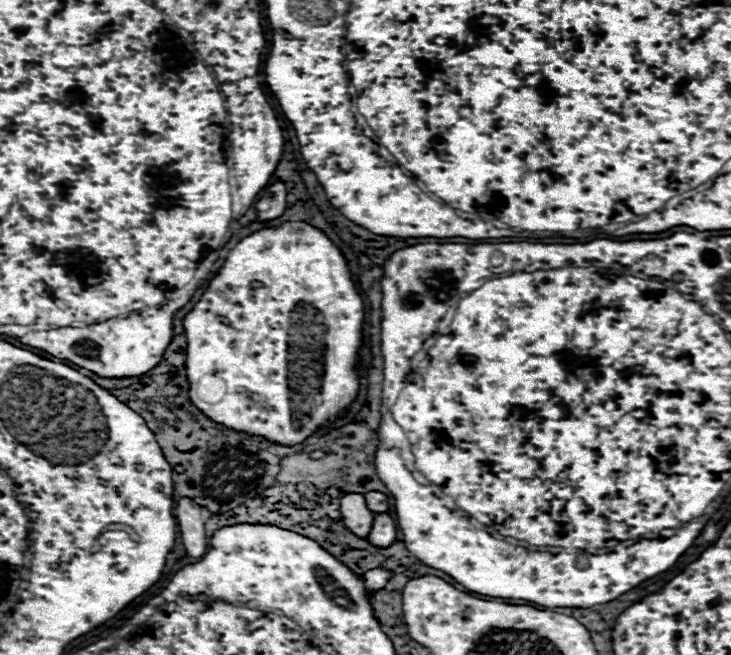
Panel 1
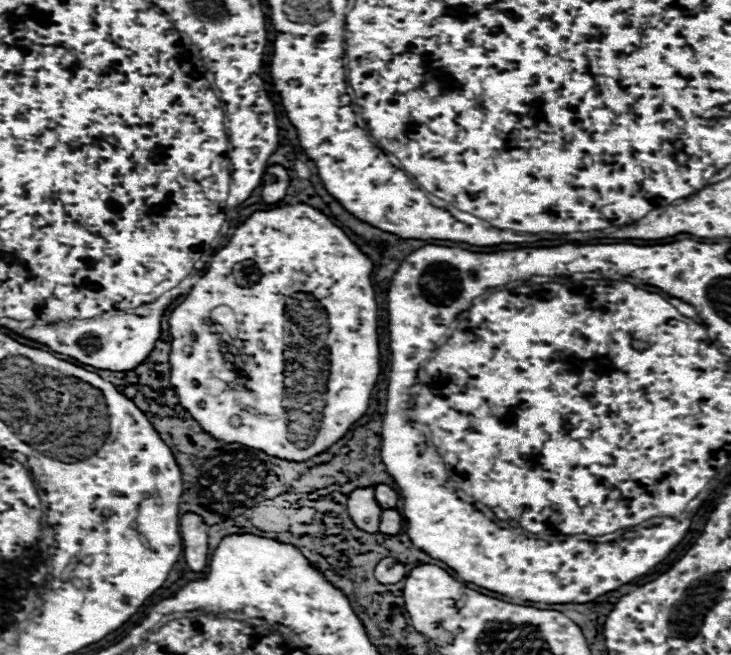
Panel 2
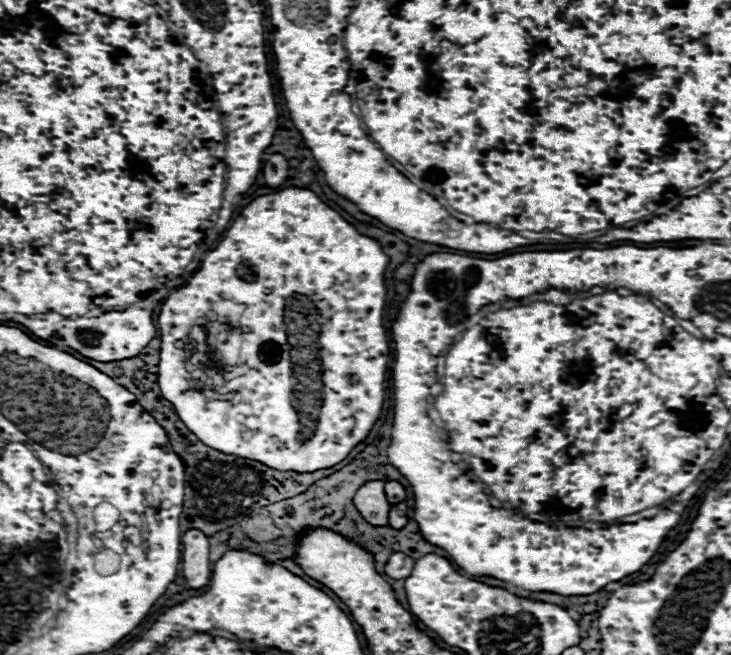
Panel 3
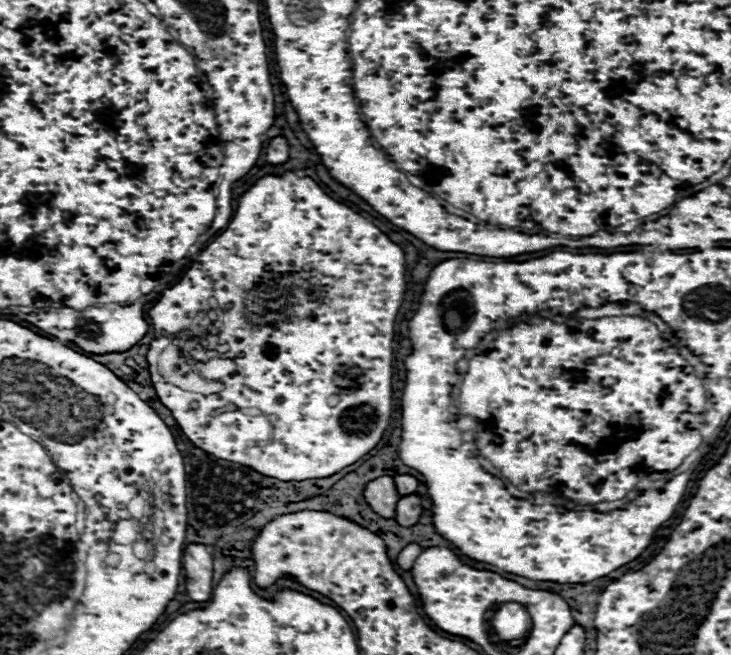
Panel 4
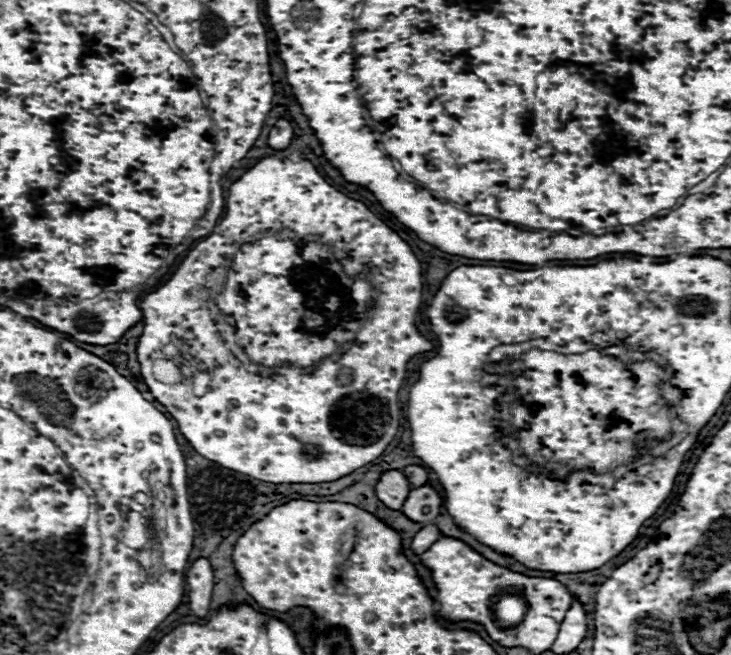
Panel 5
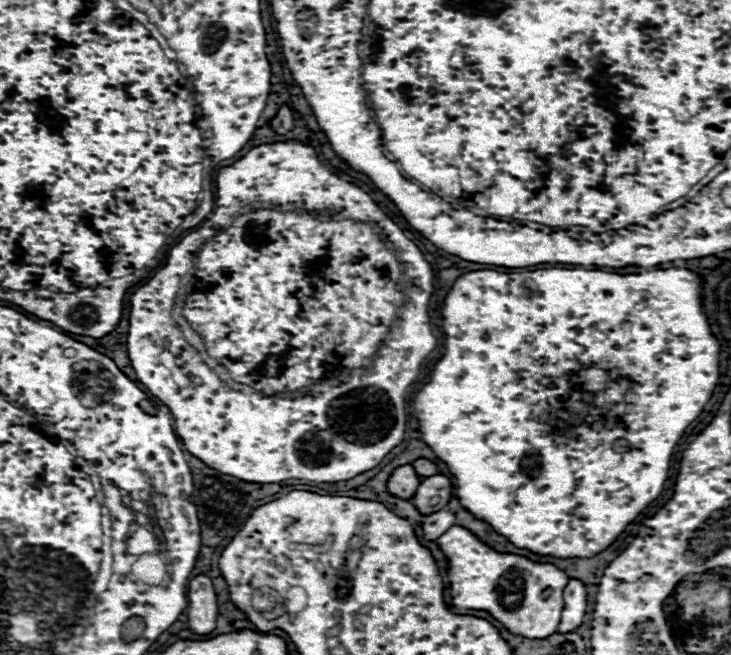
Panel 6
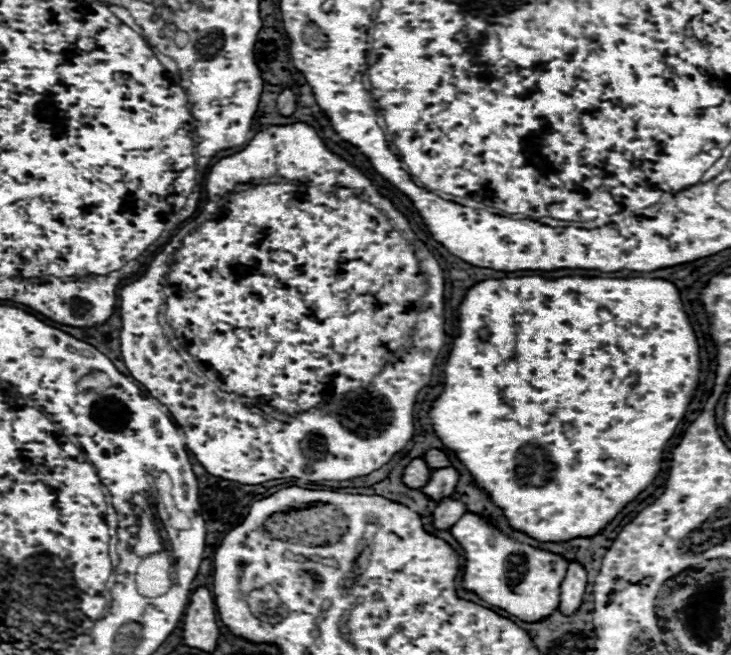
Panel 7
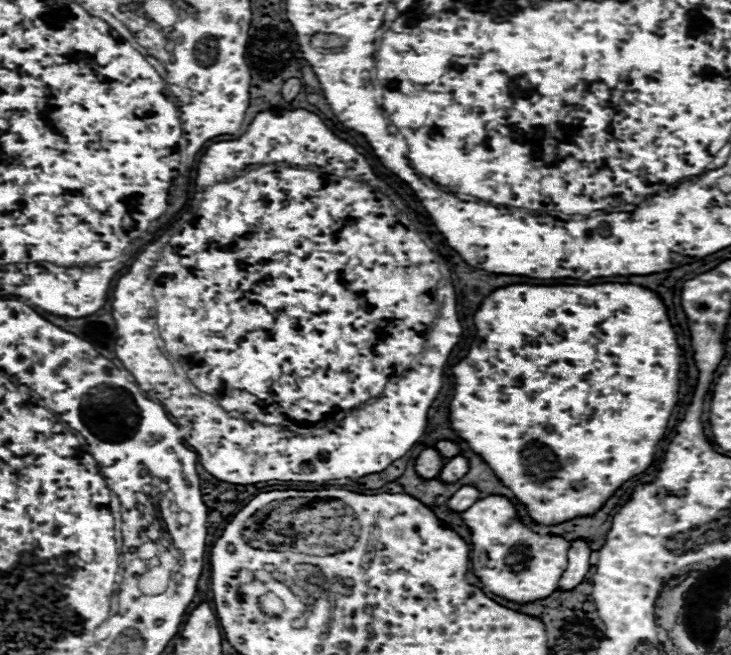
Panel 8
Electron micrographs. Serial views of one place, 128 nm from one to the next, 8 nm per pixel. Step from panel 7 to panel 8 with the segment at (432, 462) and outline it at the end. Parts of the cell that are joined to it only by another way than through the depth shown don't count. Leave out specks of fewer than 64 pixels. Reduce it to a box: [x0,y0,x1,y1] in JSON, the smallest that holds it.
[436,440,460,460]

